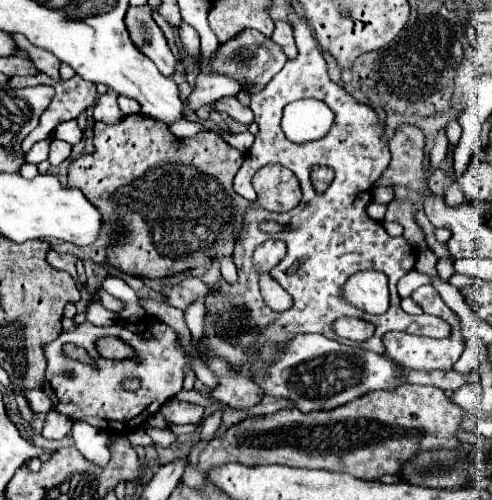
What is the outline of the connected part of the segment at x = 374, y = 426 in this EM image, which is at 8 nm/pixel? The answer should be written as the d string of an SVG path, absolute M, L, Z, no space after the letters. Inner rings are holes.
M404 384L396 392L370 392L340 408L328 412L300 412L298 408L282 408L276 414L260 414L244 418L230 426L224 434L216 436L200 454L200 472L208 472L216 464L240 462L246 466L258 464L284 464L292 468L322 468L332 472L348 472L360 480L376 480L382 474L398 474L400 468L422 450L454 450L462 446L458 432L462 430L464 410L454 404L436 386Z

